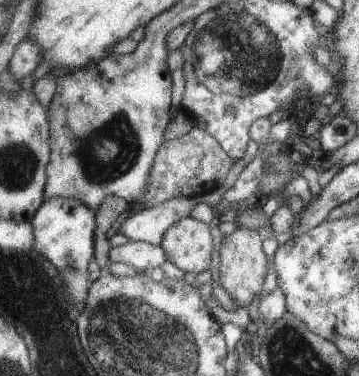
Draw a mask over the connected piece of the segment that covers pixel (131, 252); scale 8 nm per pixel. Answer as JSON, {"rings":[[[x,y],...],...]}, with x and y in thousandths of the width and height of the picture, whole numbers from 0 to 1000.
{"rings":[[[362,638],[340,654],[312,660],[304,668],[304,689],[312,699],[368,705],[382,721],[404,726],[451,710],[468,691],[451,652],[398,638]]]}

